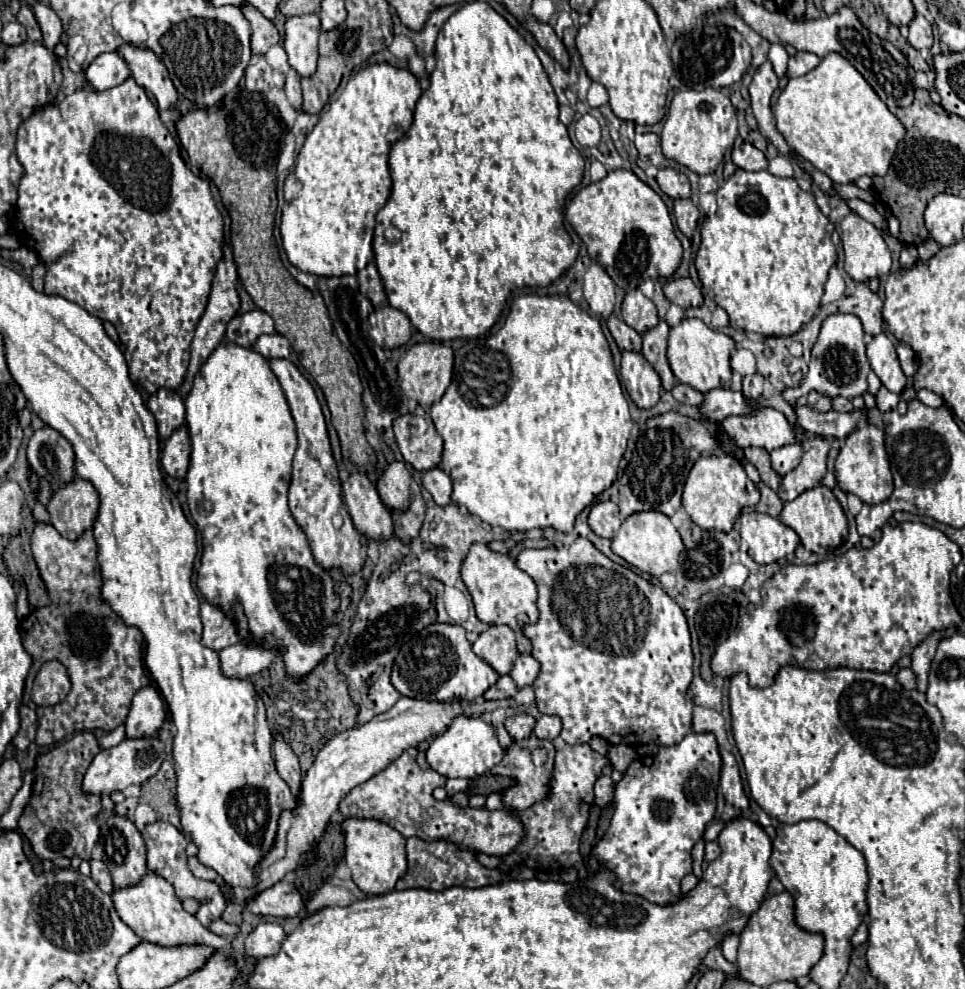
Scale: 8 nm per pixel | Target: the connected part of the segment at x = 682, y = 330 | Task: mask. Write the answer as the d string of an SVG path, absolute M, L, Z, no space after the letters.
M685 318L681 324L673 326L669 332L667 360L669 360L671 372L681 384L687 384L697 392L709 392L713 388L729 386L729 380L731 380L729 354L733 346L735 344L727 334L711 330L699 318Z

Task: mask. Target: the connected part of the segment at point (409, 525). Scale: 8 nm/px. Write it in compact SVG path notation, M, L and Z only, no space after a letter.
M413 496L407 510L391 510L395 522L395 536L399 540L413 540L419 536L421 522L425 518L425 504L421 496Z

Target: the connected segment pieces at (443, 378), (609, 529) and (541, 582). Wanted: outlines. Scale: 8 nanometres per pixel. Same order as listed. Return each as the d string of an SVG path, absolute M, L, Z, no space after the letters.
M419 342L413 344L411 348L407 348L401 354L399 366L399 384L403 388L403 392L417 400L421 406L431 406L437 400L441 400L441 396L445 394L447 386L451 384L451 376L453 376L453 350L441 342Z
M611 500L593 504L589 512L589 526L597 536L611 540L621 526L617 504L613 504Z
M577 538L571 546L557 548L523 548L515 560L517 568L527 572L533 582L537 584L539 598L539 620L535 624L525 624L523 634L533 644L533 656L541 664L541 672L537 680L533 682L535 698L537 698L537 710L541 714L557 714L563 722L561 738L567 744L583 744L589 742L593 736L601 736L609 740L609 744L627 744L627 746L643 746L643 744L657 744L657 746L675 746L679 744L689 732L691 732L691 718L693 718L693 700L687 696L687 690L693 680L693 652L691 652L691 636L687 628L687 620L683 610L667 596L667 592L649 580L635 574L631 568L625 568L621 564L611 562L605 554L601 554L589 540Z

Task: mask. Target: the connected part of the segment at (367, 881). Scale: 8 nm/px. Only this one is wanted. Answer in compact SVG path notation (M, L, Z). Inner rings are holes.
M345 820L343 828L345 828L345 860L353 874L353 882L365 894L391 892L407 872L405 838L391 826L377 820Z

